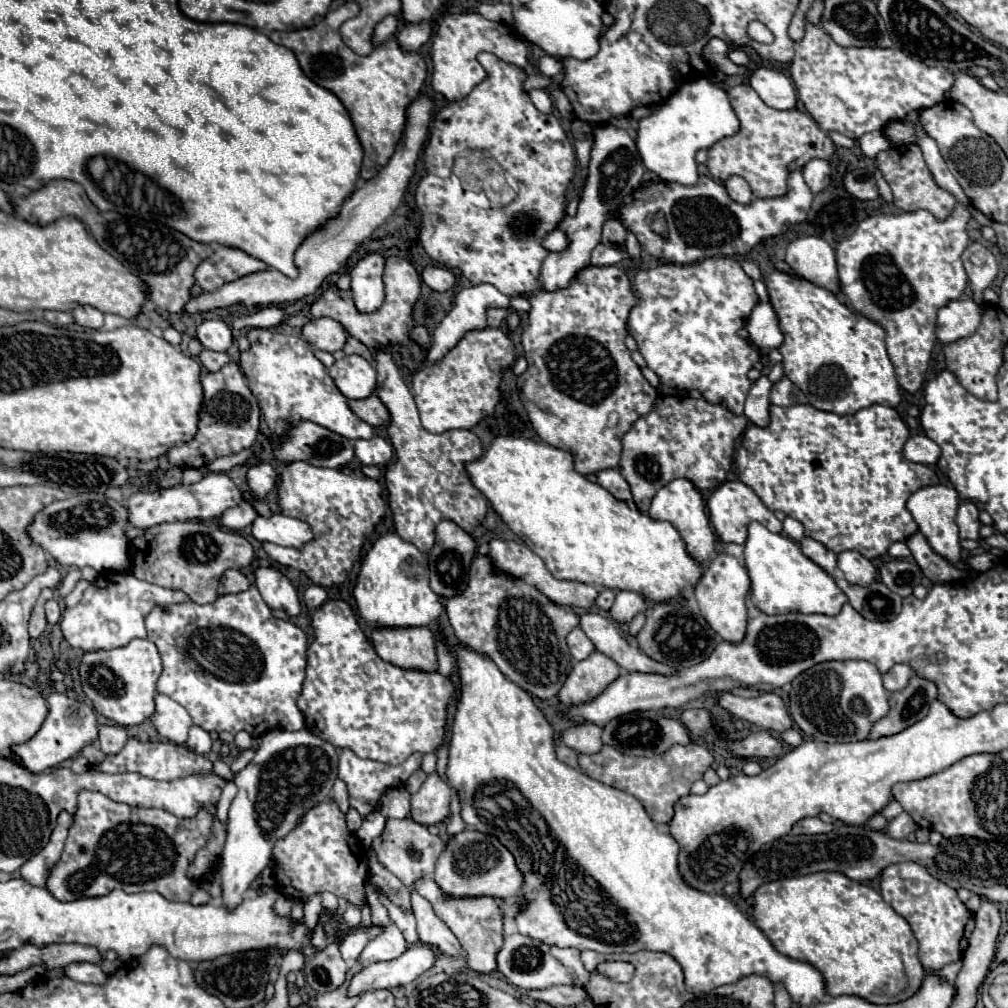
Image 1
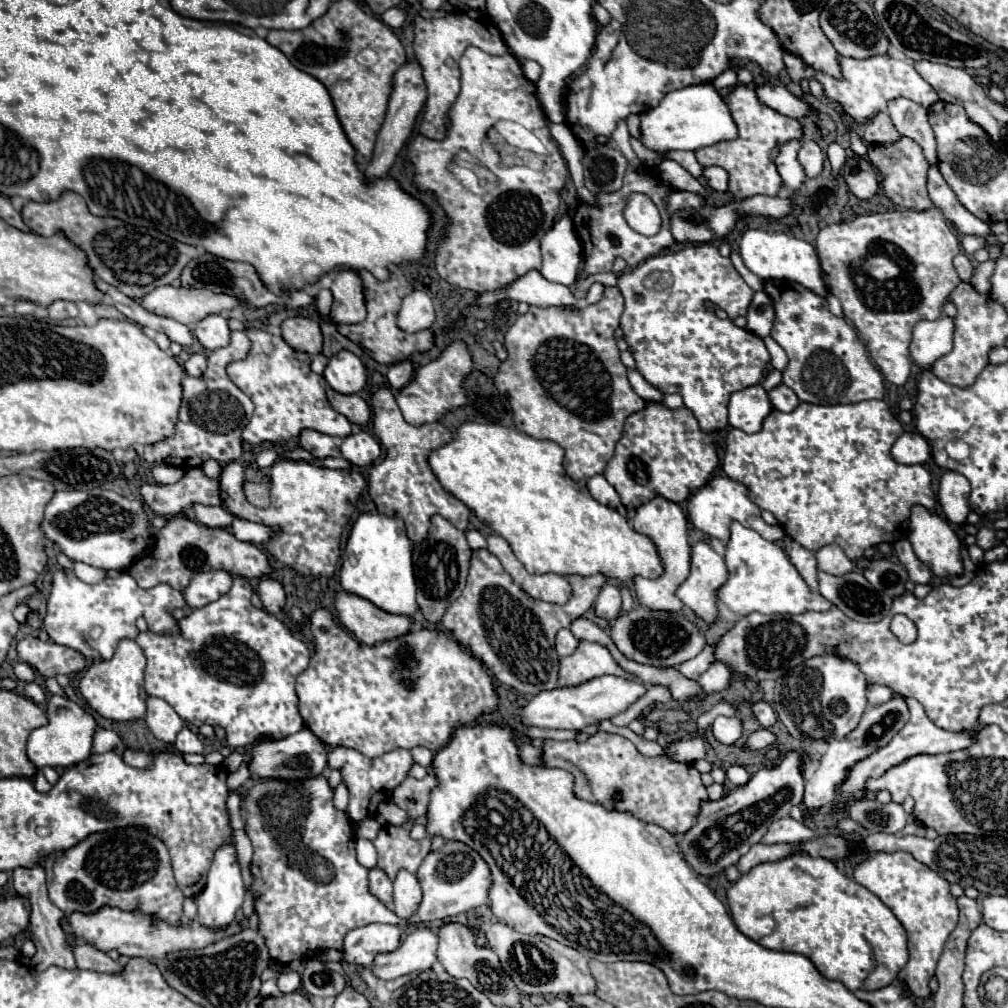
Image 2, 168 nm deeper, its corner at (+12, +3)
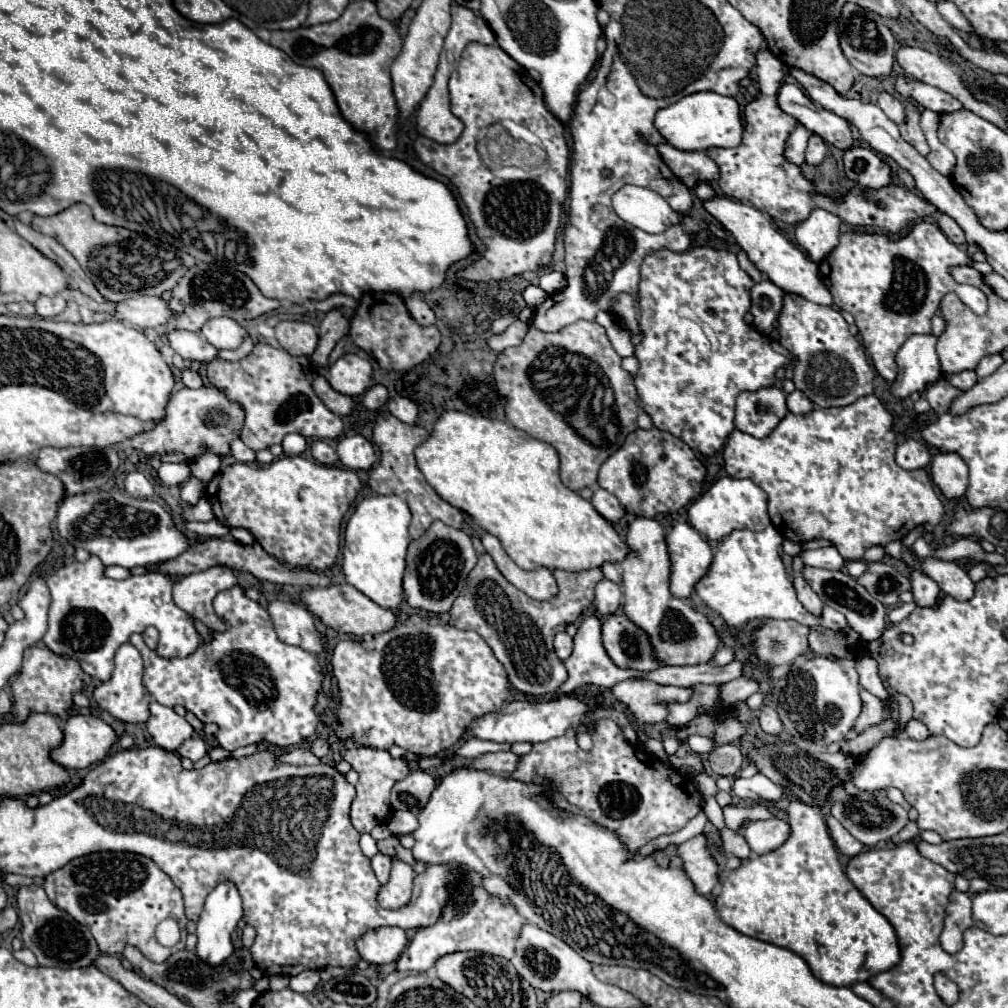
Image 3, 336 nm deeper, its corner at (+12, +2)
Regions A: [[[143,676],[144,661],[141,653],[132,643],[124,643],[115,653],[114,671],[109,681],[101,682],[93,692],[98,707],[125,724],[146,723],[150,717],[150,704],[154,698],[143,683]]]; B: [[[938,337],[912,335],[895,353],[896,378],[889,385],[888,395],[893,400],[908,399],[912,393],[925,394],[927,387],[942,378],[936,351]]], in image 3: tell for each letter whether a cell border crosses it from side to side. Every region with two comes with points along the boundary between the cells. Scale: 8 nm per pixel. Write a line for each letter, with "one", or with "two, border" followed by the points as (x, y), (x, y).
A: one
B: one

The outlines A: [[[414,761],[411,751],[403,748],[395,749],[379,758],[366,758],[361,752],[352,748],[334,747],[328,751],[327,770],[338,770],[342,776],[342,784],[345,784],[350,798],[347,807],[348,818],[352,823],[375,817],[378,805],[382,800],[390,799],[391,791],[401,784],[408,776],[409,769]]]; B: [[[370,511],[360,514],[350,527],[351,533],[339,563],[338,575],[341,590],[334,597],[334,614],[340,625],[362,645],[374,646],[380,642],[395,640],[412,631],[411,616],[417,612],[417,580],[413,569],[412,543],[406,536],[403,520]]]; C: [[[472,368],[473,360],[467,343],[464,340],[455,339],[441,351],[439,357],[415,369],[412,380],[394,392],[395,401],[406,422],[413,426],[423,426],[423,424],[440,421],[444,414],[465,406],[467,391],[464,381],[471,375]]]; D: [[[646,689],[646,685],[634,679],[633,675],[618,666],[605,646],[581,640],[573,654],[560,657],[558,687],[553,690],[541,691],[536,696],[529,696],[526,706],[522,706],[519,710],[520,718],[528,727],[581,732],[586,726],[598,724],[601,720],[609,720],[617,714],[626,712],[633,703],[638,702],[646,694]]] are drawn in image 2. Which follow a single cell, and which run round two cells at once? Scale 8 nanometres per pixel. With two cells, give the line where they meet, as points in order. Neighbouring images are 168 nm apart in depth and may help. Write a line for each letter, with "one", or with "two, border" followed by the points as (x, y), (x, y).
A: one
B: two, border (341, 589), (364, 597), (385, 611), (409, 617)
C: one
D: two, border (633, 679), (621, 675), (606, 674), (592, 677), (577, 685), (558, 687)

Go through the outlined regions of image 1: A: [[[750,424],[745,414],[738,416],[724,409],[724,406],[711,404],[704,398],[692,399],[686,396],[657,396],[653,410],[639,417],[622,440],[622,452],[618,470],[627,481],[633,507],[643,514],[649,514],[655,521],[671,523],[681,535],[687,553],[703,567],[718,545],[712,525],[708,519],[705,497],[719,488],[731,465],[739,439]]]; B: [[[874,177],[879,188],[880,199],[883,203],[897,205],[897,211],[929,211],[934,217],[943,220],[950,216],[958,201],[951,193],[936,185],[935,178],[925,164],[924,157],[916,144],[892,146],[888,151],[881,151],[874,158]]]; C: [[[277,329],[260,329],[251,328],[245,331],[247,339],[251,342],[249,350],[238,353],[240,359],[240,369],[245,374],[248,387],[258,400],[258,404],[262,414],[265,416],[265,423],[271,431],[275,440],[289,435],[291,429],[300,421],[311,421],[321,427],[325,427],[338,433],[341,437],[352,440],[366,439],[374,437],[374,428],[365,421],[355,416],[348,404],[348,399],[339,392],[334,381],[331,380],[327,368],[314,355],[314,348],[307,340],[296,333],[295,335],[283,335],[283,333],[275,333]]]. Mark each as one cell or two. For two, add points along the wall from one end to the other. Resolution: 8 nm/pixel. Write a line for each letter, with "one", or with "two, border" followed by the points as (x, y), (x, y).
A: two, border (703, 496), (686, 478), (675, 478), (667, 482), (652, 497), (648, 506), (648, 513)
B: two, border (876, 164), (890, 188), (892, 194), (891, 203)
C: one

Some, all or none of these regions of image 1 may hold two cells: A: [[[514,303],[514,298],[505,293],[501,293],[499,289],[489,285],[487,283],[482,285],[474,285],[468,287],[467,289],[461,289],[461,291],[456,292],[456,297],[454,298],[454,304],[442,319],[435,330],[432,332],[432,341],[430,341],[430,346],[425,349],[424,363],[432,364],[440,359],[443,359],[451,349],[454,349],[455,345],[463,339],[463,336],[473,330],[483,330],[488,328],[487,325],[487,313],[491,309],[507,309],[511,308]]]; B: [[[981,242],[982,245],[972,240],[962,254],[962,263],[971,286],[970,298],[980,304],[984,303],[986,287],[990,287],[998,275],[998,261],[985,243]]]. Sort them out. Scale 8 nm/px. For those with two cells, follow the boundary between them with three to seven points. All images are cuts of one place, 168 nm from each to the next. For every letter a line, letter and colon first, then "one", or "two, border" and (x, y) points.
A: one
B: one

